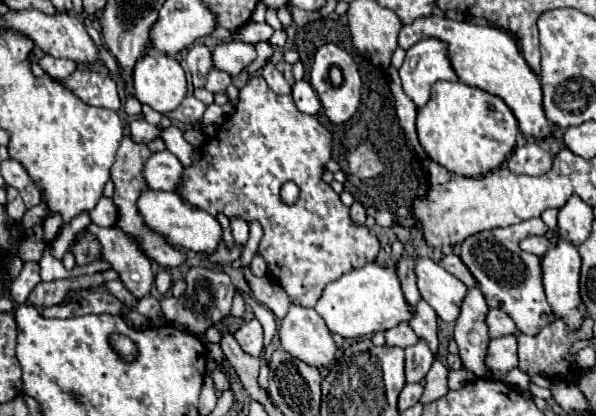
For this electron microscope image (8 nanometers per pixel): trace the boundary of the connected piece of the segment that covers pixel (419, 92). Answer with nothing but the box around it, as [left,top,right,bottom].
[400,39,458,109]

